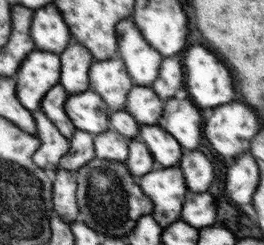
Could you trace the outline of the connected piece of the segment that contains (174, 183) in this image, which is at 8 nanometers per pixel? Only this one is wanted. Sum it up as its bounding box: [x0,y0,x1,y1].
[136,167,186,229]

